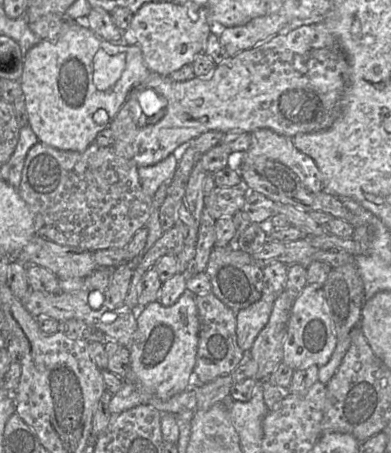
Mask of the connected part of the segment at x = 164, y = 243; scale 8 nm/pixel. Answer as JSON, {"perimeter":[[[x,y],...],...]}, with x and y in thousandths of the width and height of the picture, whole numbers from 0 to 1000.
{"perimeter":[[[445,497],[422,510],[414,523],[366,563],[363,572],[338,600],[335,623],[317,673],[330,680],[355,675],[353,658],[361,647],[361,620],[373,600],[422,563],[453,563],[471,543],[483,501]]]}

